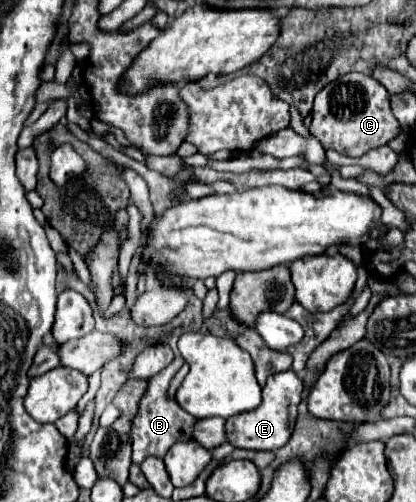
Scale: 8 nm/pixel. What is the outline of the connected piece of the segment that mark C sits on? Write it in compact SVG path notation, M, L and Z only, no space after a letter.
M344 74L330 82L314 98L310 134L322 142L324 148L334 148L346 156L362 156L372 148L384 146L400 130L398 120L390 112L388 90L368 74Z

